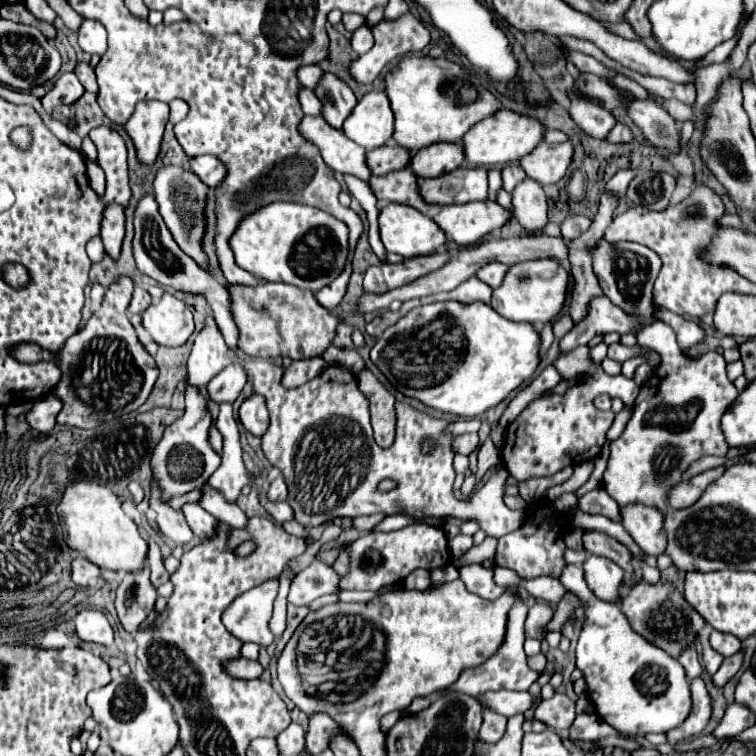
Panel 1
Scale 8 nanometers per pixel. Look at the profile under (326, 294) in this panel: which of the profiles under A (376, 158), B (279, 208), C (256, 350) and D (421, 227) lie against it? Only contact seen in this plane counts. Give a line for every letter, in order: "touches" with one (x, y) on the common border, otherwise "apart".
A: apart
B: touches (324, 286)
C: touches (321, 304)
D: apart

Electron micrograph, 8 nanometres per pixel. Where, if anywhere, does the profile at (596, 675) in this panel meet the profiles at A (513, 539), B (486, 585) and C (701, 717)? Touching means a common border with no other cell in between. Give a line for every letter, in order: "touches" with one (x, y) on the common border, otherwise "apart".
A: touches (562, 570)
B: apart
C: touches (689, 711)

